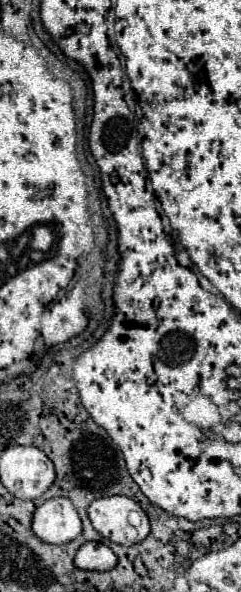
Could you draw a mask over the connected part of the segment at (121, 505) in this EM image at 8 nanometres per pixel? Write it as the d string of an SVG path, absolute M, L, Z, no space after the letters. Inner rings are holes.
M122 495L92 501L88 519L102 537L126 547L140 543L150 533L148 517L142 507Z

